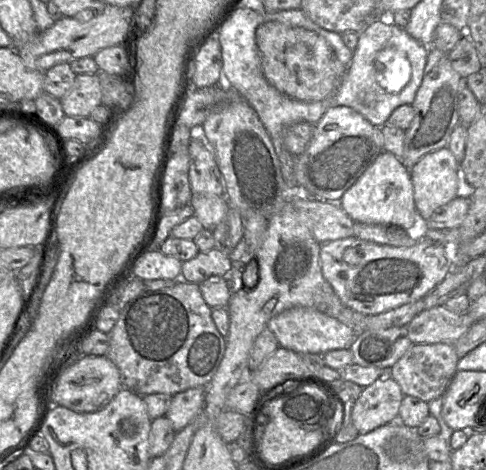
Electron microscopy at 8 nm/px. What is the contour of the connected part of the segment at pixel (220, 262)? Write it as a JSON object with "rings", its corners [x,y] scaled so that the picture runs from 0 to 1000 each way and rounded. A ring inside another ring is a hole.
{"rings":[[[449,530],[409,536],[397,551],[374,560],[370,596],[412,604],[434,587],[465,587],[475,572],[471,543]]]}

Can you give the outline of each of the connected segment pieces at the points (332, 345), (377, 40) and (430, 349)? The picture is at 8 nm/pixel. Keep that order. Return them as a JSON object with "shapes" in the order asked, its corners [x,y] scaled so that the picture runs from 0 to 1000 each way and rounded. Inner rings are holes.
{"shapes":[[[[603,653],[564,672],[549,687],[564,709],[576,738],[615,753],[669,753],[681,745],[718,743],[735,717],[737,704],[693,679],[673,672],[654,660],[632,653]]],[[[802,36],[767,40],[739,68],[735,100],[685,204],[685,221],[720,228],[765,266],[786,270],[813,230],[850,219],[868,177],[881,109],[883,98],[809,51]]],[[[850,732],[835,751],[800,785],[800,798],[821,817],[831,840],[858,845],[883,855],[909,845],[940,791],[944,768],[932,732]]]]}

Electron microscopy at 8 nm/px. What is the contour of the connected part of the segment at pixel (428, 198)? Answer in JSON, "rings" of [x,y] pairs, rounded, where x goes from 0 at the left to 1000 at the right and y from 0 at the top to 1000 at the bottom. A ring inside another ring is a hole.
{"rings":[[[922,313],[874,328],[846,360],[856,447],[877,472],[905,440],[940,419],[951,396],[947,347]]]}

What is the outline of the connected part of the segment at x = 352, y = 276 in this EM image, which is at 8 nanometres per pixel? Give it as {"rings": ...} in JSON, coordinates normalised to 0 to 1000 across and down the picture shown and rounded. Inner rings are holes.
{"rings":[[[724,502],[660,519],[656,557],[665,589],[712,653],[747,670],[776,670],[864,638],[887,621],[930,574],[930,536],[926,536],[924,521],[877,506],[866,509],[848,526],[811,526]],[[712,528],[728,528],[739,536],[745,547],[739,562],[722,566],[706,553]]]}

